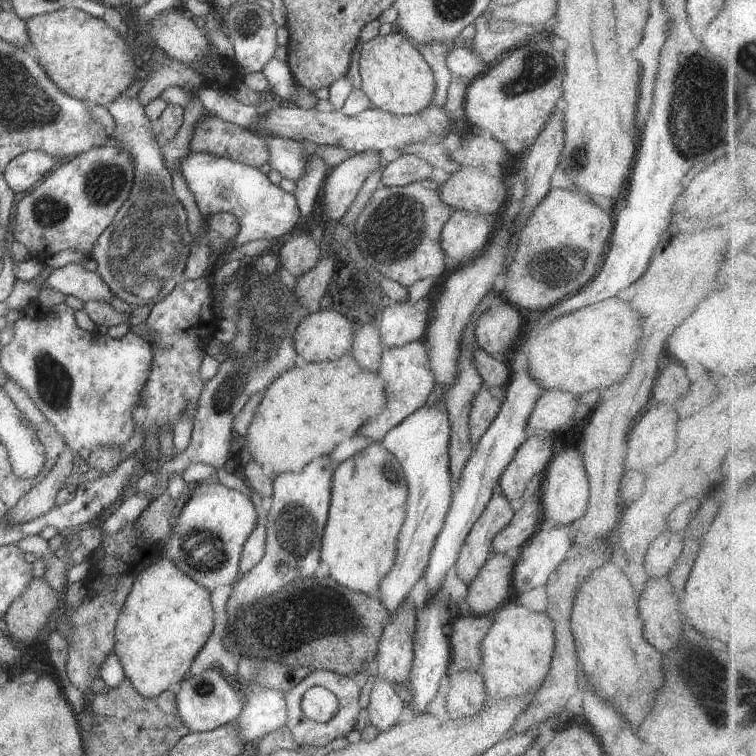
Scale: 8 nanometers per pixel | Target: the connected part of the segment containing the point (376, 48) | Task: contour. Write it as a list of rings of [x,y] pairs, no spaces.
[[[398,30],[363,42],[359,57],[361,90],[368,95],[374,108],[408,116],[418,114],[433,102],[436,82],[432,69],[420,54],[419,47]]]

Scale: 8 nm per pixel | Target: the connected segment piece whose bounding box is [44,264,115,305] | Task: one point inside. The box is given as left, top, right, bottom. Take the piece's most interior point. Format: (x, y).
(74, 279)

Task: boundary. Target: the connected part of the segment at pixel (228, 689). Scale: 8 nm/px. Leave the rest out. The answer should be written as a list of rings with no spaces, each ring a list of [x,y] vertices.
[[[208,669],[201,675],[187,675],[183,678],[180,691],[175,694],[180,718],[191,732],[201,733],[235,723],[244,710],[244,699],[230,686],[219,671]]]

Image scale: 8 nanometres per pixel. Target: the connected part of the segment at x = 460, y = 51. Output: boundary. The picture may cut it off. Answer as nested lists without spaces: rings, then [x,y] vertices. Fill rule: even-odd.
[[[467,43],[458,44],[448,50],[446,66],[454,77],[460,77],[468,84],[482,76],[490,67]]]

